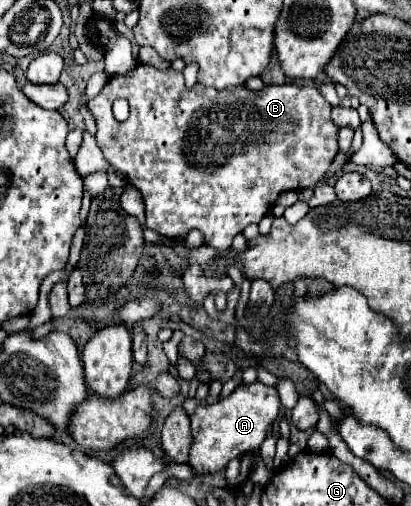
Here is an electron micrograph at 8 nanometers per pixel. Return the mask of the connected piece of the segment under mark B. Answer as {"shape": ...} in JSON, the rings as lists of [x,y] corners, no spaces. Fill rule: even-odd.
{"shape":[[[142,64],[136,66],[134,70],[130,70],[130,74],[126,76],[112,76],[108,80],[108,84],[102,88],[102,92],[92,98],[88,102],[88,110],[92,112],[98,132],[96,132],[96,140],[98,140],[98,148],[102,150],[104,158],[124,174],[124,178],[140,190],[142,200],[146,204],[146,226],[164,234],[164,236],[186,236],[190,230],[200,230],[206,236],[206,244],[212,248],[218,248],[220,252],[226,252],[232,244],[232,238],[236,234],[240,234],[248,224],[258,224],[264,214],[268,212],[268,208],[276,202],[276,198],[286,192],[286,190],[300,190],[300,188],[314,188],[320,178],[324,176],[324,172],[330,168],[336,152],[338,152],[338,142],[336,142],[336,126],[330,118],[330,104],[324,100],[324,96],[314,88],[314,86],[296,86],[296,84],[266,84],[260,90],[248,90],[246,86],[232,86],[232,88],[224,88],[224,90],[216,90],[216,88],[208,88],[204,84],[194,84],[194,88],[186,88],[182,72],[176,72],[172,68],[168,70],[158,70],[154,66]],[[116,98],[124,98],[130,104],[130,116],[124,122],[116,122],[114,114],[112,114],[112,102]]]}

